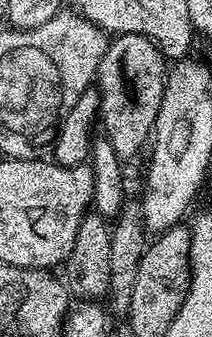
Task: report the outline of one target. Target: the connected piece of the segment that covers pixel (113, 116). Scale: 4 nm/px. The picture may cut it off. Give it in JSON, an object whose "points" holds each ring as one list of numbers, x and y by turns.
{"points":[[118,34,109,41,108,51,98,67,98,93,100,95,99,121,104,122,103,133,110,140,114,152,128,160,131,154,145,149,152,125,156,122,162,104,166,81,166,59,156,43,145,34]]}

